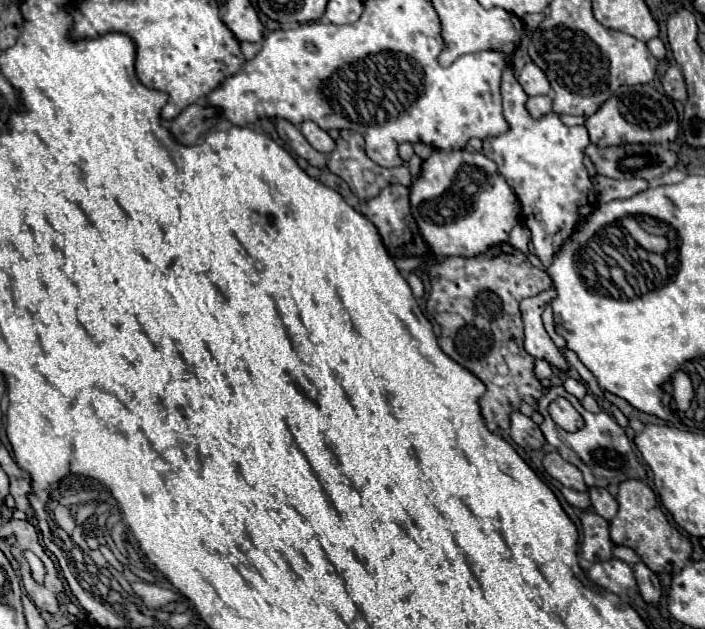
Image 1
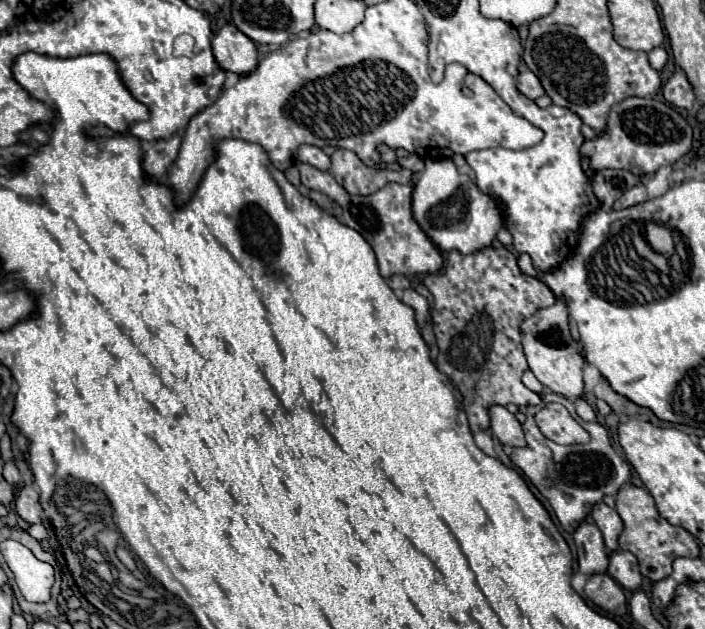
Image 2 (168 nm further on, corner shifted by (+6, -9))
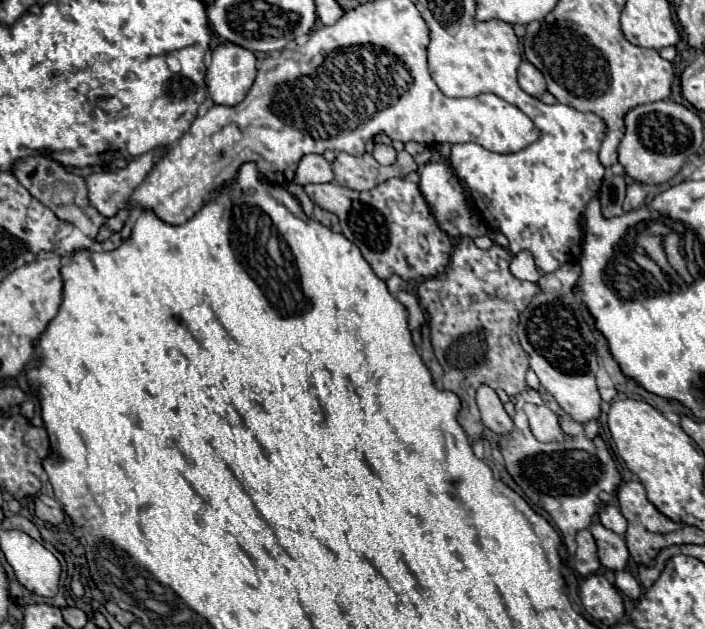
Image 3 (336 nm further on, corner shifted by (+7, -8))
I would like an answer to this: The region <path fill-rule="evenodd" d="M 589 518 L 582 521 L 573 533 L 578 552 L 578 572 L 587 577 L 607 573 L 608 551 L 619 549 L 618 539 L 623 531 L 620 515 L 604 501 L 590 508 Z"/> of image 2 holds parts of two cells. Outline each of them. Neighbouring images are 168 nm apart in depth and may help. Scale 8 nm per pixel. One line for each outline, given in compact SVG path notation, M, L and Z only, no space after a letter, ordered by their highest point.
M600 501L590 508L589 518L593 523L596 523L596 526L602 532L606 549L608 551L618 550L618 539L623 531L623 520L616 509L610 508L604 504L604 501Z
M590 519L582 521L574 531L573 538L578 552L578 572L587 577L607 573L608 549L606 549L602 532L596 523Z

